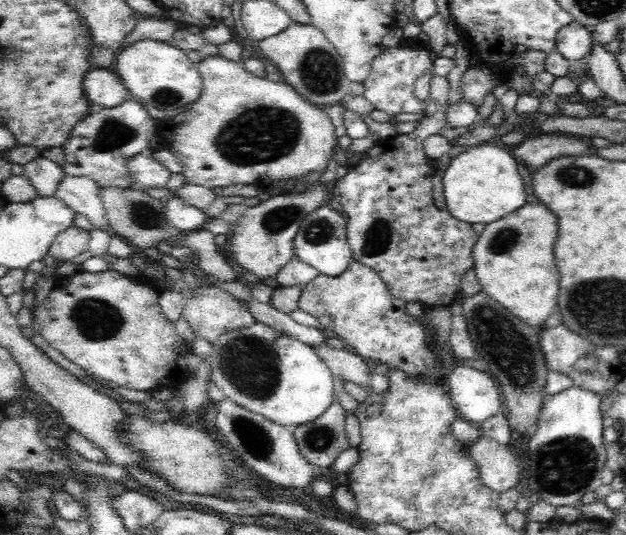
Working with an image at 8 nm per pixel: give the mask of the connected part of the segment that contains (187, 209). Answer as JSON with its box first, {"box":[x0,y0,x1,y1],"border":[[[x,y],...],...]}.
{"box":[164,195,208,232],"border":[[[178,195],[165,201],[164,215],[168,225],[184,232],[202,229],[204,224],[208,222],[204,210],[187,204]]]}

